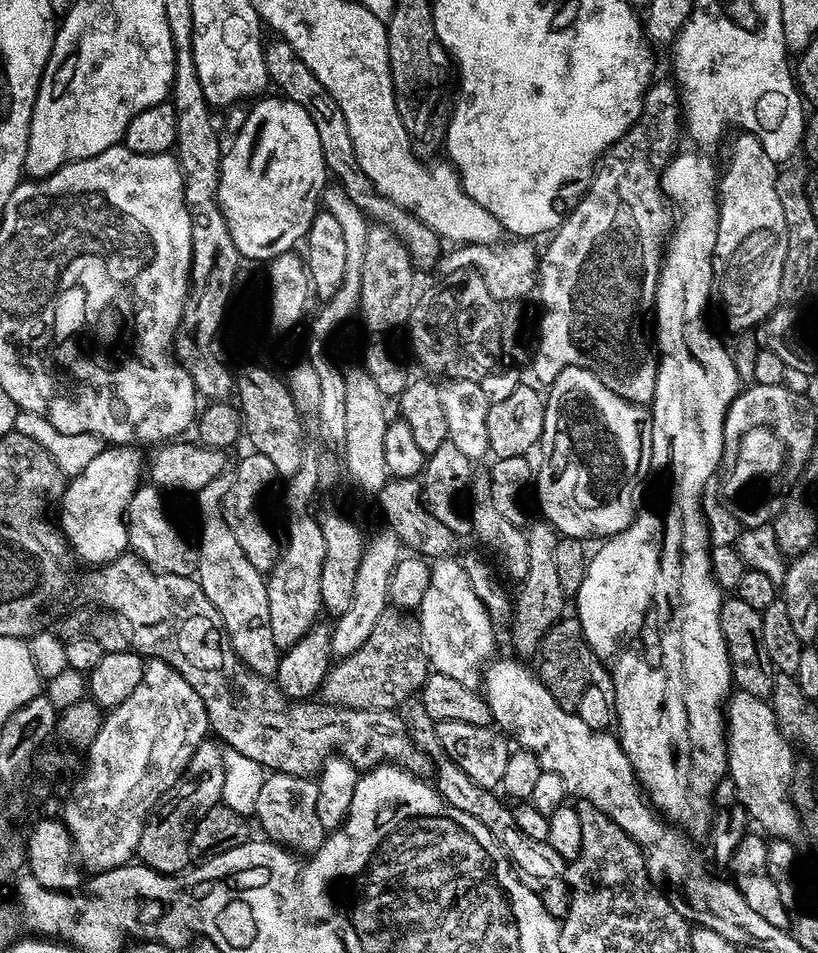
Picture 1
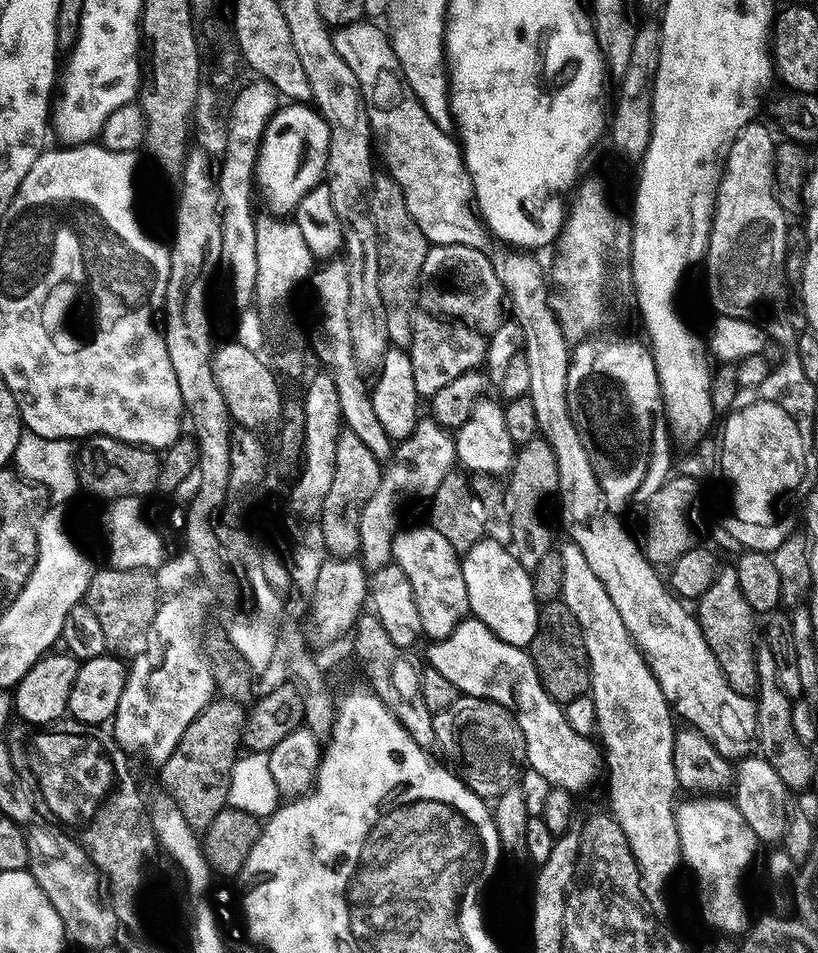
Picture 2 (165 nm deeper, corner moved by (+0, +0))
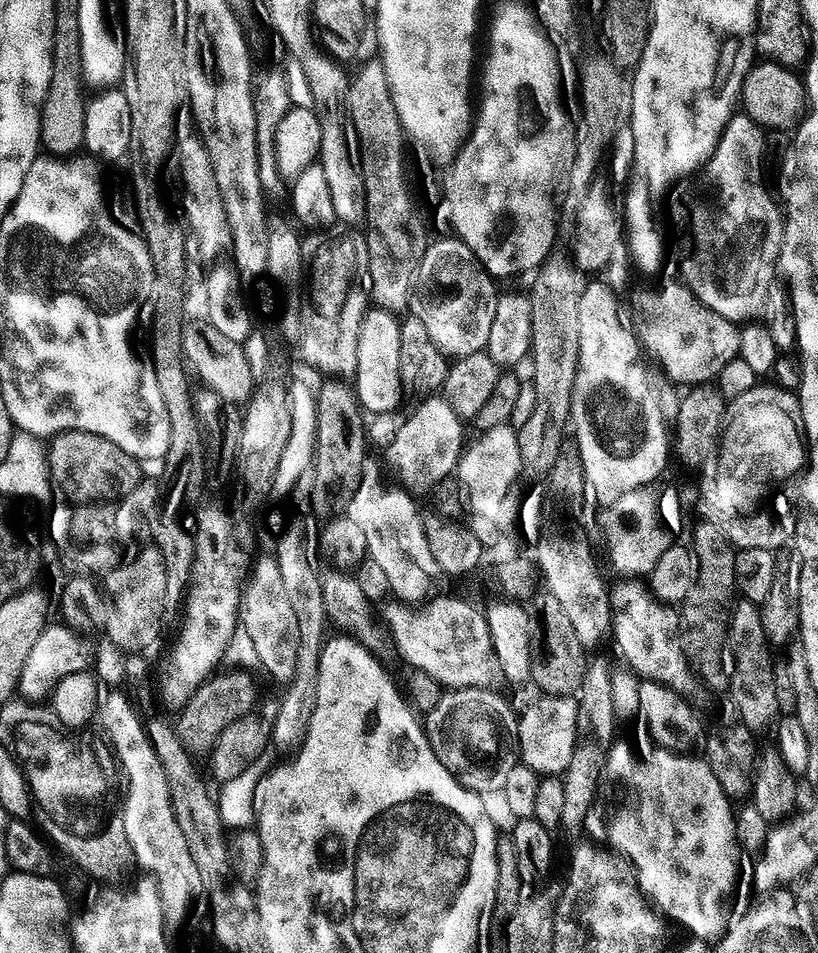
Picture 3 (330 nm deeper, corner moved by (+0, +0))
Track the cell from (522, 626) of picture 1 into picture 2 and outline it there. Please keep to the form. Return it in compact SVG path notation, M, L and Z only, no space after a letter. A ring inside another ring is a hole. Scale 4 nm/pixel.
M537 438L519 445L515 449L510 471L506 476L504 509L510 518L510 549L518 562L529 570L538 566L548 552L553 551L552 532L546 521L540 517L540 503L551 497L558 486L558 462L554 452L543 438Z

